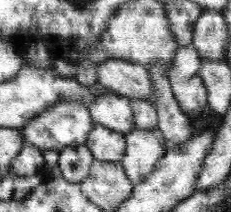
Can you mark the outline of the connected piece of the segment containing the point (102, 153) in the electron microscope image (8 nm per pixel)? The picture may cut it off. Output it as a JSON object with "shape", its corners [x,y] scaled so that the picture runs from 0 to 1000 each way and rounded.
{"shape":[[[411,585],[381,627],[368,679],[390,698],[407,750],[519,764],[541,717],[541,632]]]}

